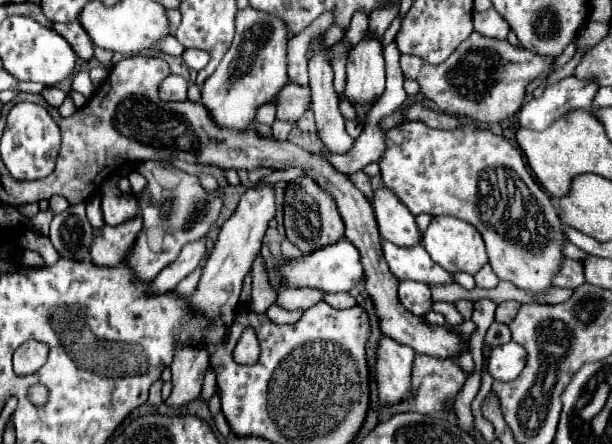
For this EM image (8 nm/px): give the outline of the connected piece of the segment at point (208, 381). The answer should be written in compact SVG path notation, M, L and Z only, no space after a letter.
M209 368L207 374L205 374L205 380L203 380L203 392L201 392L203 402L209 402L211 396L215 394L215 390L217 390L217 386L215 386L215 376L213 376L213 370Z

